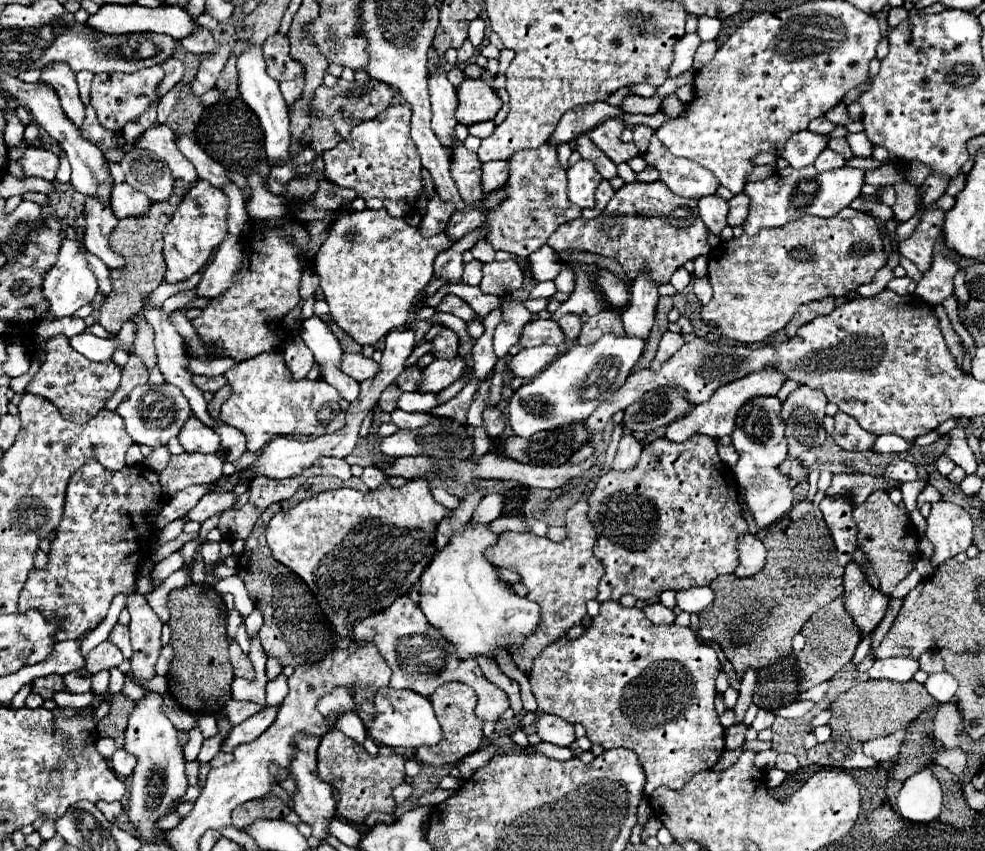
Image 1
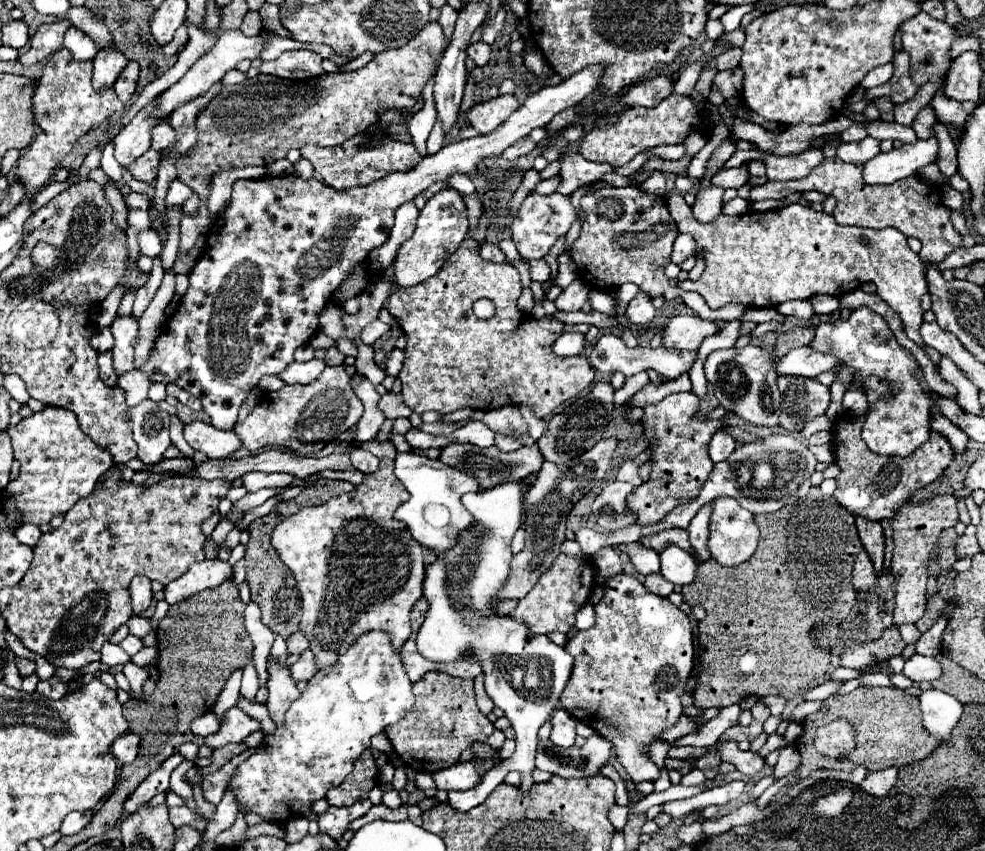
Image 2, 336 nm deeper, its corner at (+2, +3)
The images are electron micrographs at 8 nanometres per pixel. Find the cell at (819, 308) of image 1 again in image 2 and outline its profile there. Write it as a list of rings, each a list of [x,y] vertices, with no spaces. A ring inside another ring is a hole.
[[[815,327],[791,329],[791,331],[785,331],[785,333],[779,333],[777,345],[775,345],[775,355],[777,357],[785,357],[791,349],[809,345],[811,339],[813,339],[813,335],[815,335]]]

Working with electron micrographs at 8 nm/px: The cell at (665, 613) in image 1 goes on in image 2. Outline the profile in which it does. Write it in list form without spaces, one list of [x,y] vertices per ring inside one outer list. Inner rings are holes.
[[[651,573],[645,577],[645,587],[655,593],[655,595],[661,595],[661,597],[667,597],[671,591],[673,591],[673,583],[667,581],[661,573]]]

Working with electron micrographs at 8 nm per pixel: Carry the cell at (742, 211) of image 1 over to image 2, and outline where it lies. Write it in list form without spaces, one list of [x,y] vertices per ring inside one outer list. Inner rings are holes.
[[[839,157],[823,159],[805,179],[793,181],[767,181],[761,187],[751,189],[751,201],[783,199],[795,191],[819,191],[837,199],[833,217],[841,225],[859,225],[871,229],[895,227],[907,237],[917,237],[923,243],[923,261],[937,263],[949,253],[961,247],[961,235],[951,223],[951,211],[943,205],[943,187],[925,183],[921,177],[911,175],[895,181],[893,185],[867,185],[863,181],[863,165],[843,163]]]

